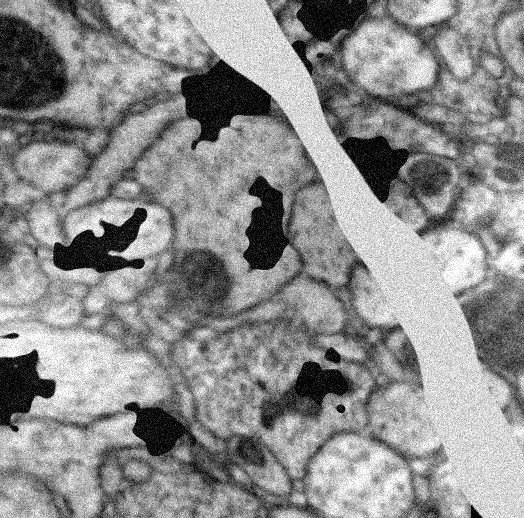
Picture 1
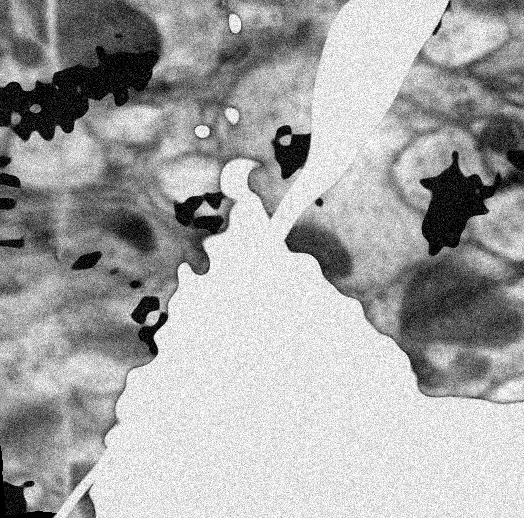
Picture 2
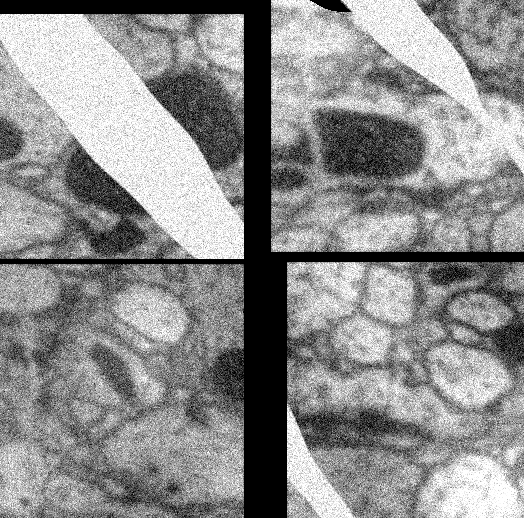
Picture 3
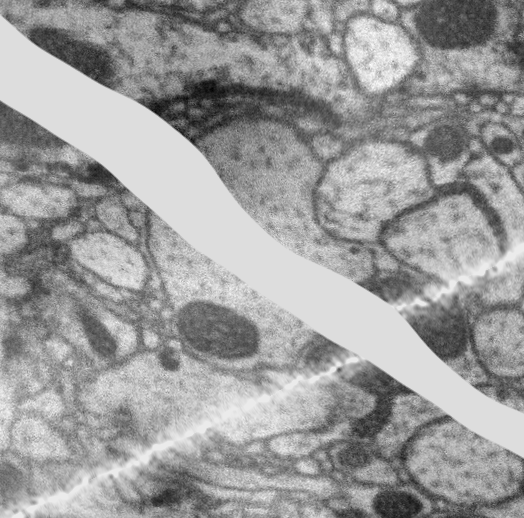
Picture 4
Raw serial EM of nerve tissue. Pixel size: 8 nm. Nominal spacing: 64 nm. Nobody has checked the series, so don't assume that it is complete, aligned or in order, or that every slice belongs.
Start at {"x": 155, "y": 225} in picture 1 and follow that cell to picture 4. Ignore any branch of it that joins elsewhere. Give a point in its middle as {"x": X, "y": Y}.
{"x": 116, "y": 260}

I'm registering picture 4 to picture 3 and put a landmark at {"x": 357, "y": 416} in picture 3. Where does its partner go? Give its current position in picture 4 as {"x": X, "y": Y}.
{"x": 279, "y": 87}

